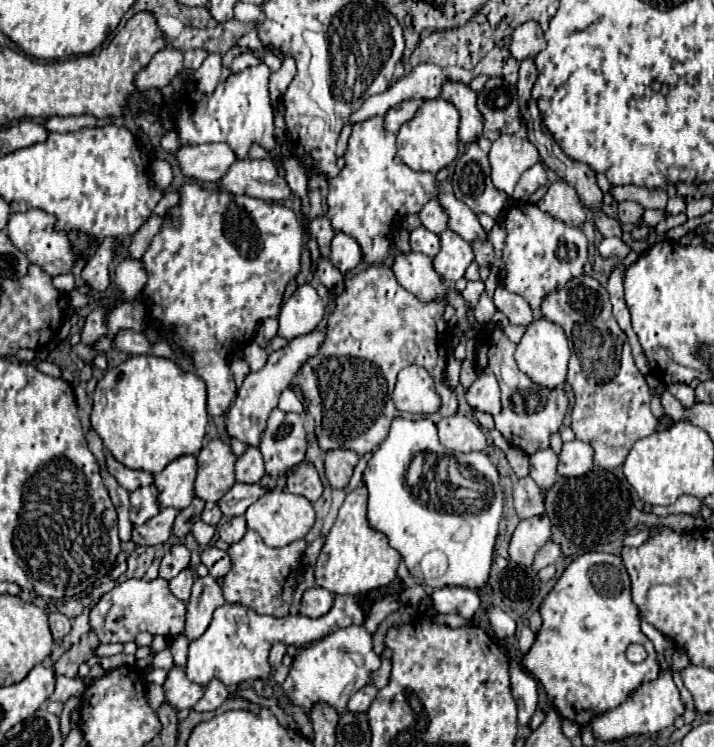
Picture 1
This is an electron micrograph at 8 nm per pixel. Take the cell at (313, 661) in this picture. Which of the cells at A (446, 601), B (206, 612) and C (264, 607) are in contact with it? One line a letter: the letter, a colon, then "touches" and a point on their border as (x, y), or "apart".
A: apart
B: apart
C: apart

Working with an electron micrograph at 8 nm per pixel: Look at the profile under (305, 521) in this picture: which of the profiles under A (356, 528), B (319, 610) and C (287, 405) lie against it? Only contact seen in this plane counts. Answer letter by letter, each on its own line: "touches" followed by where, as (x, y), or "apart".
A: apart
B: apart
C: apart

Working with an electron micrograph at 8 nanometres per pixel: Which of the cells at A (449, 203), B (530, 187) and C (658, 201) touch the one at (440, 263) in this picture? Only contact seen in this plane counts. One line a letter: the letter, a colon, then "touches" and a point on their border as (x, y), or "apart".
A: touches (459, 235)
B: apart
C: apart

